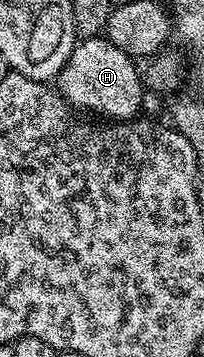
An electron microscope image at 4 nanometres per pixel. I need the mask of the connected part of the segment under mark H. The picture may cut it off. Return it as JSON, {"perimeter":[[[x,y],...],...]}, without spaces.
{"perimeter":[[[102,35],[89,36],[80,39],[73,51],[71,57],[65,62],[65,66],[60,70],[57,77],[57,91],[72,108],[87,112],[100,112],[100,117],[110,118],[115,122],[124,120],[133,120],[140,115],[139,112],[143,108],[143,92],[145,93],[145,85],[140,69],[135,68],[136,61],[129,55],[125,54],[125,50],[117,50],[117,46],[113,46],[113,42],[109,42]]]}

